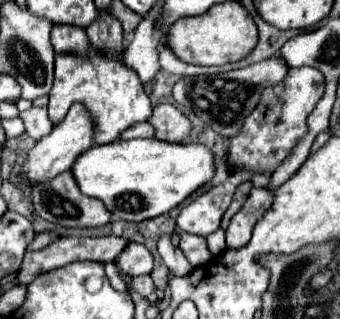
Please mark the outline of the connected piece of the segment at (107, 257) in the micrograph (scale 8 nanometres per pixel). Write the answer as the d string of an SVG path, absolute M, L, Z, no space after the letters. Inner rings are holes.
M100 236L100 238L60 238L38 252L26 252L24 262L18 270L18 284L30 284L40 272L48 272L66 266L76 260L112 262L128 246L126 238Z

